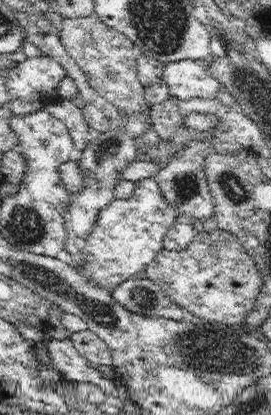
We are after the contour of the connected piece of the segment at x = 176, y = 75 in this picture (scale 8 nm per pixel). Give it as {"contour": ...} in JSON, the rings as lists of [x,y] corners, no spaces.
{"contour":[[[192,60],[182,61],[174,65],[165,65],[163,80],[167,82],[170,93],[173,93],[181,100],[192,98],[193,96],[200,95],[200,97],[211,97],[217,95],[219,91],[219,83],[210,78],[205,71],[205,63],[207,60]]]}

